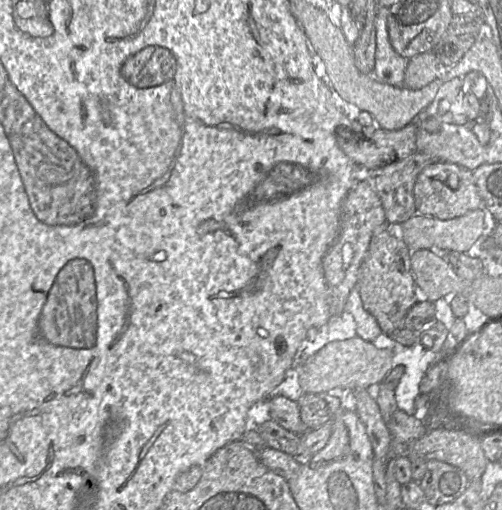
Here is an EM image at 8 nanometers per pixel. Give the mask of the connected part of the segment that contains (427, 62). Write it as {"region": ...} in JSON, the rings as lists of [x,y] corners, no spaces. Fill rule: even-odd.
{"region":[[[425,52],[409,59],[403,80],[403,87],[410,90],[418,90],[429,85],[436,78],[446,74],[450,67],[445,67],[432,52]]]}

